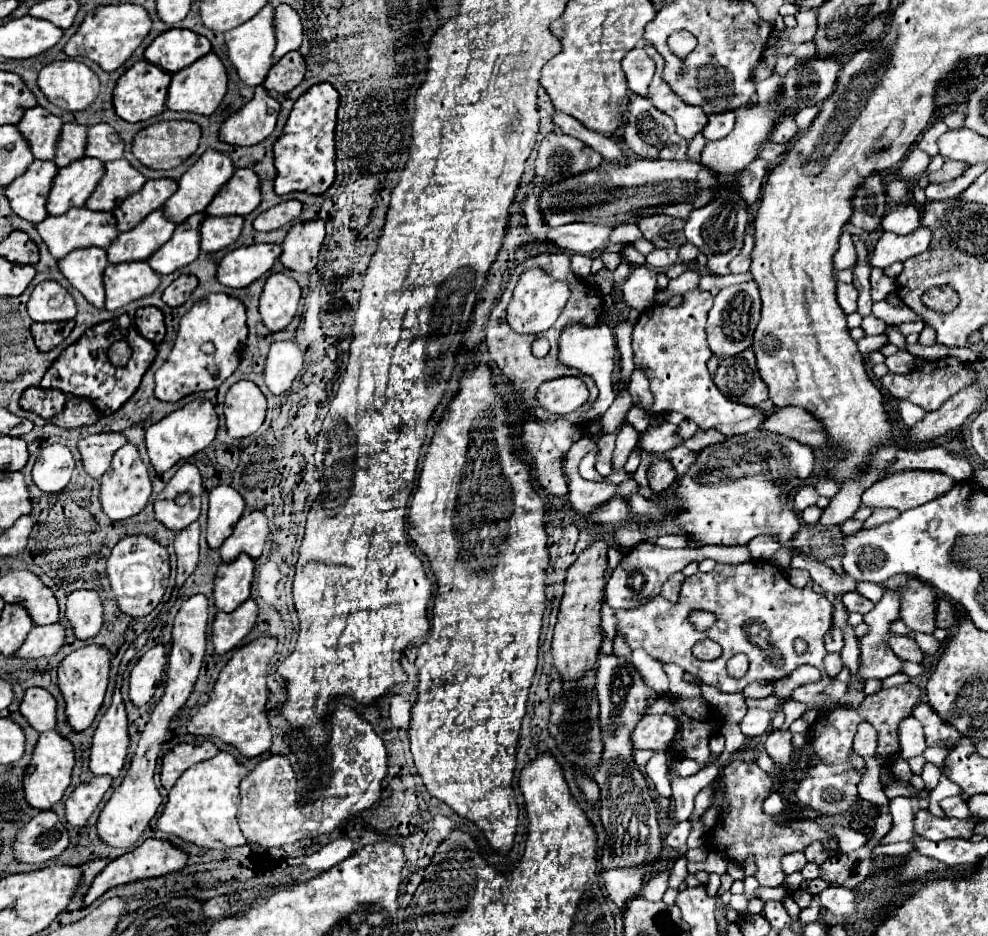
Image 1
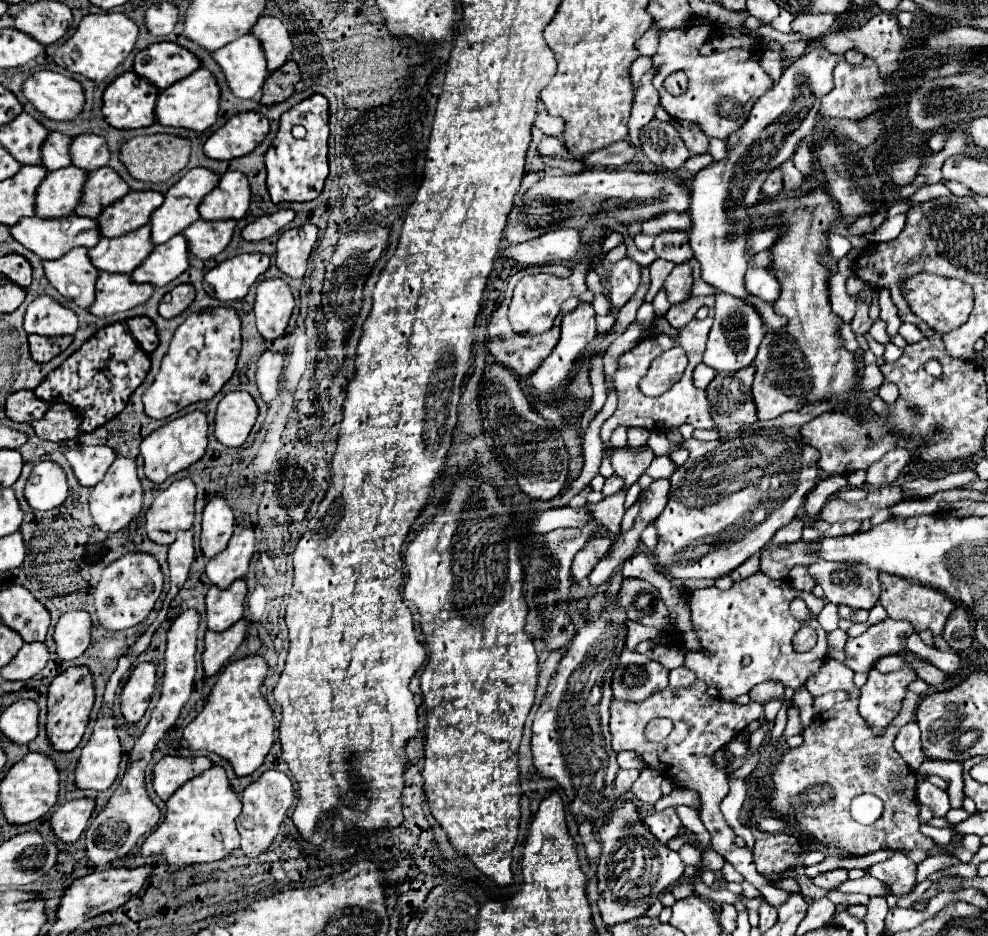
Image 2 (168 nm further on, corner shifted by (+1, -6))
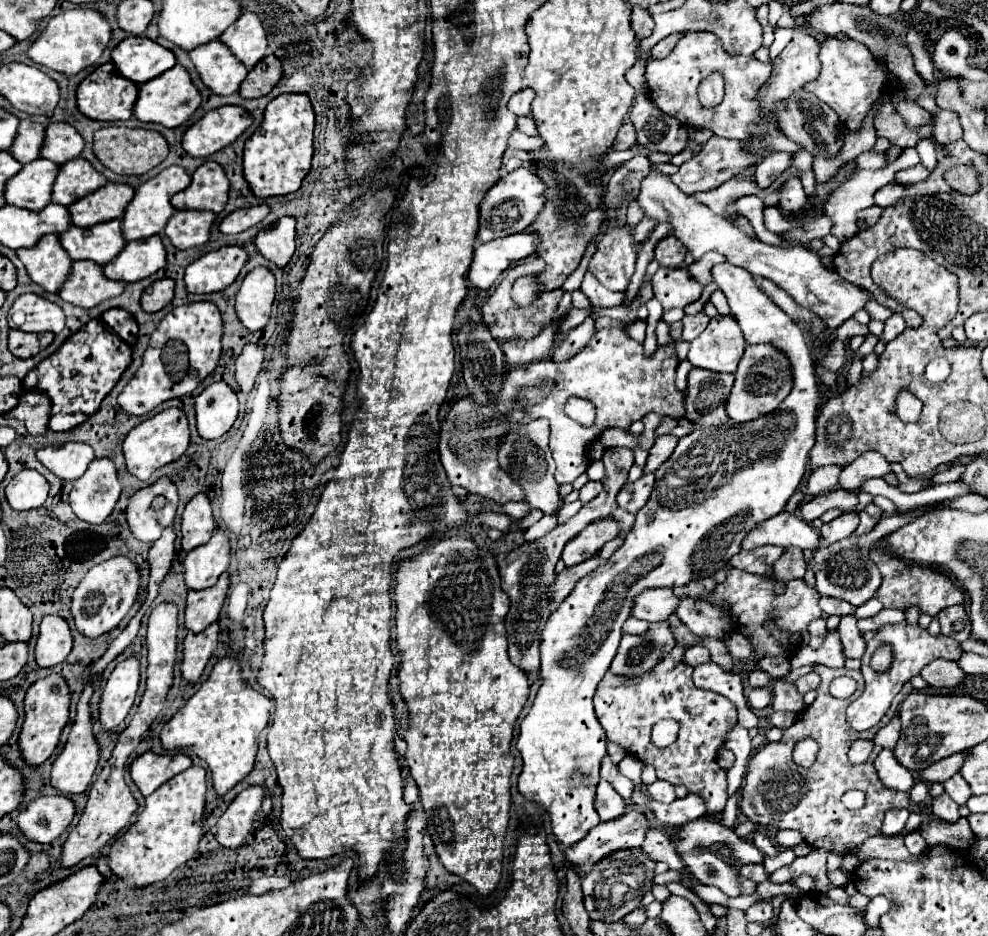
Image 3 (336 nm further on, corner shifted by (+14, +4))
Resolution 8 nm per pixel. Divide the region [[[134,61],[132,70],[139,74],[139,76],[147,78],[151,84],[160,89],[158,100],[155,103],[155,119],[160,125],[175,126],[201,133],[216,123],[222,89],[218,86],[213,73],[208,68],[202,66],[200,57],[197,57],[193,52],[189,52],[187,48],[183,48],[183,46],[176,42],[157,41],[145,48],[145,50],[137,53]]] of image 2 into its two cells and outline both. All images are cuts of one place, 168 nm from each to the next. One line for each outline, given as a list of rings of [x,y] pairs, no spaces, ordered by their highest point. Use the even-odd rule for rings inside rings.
[[[176,42],[152,43],[137,53],[132,70],[160,90],[193,74],[202,66],[200,57]]]
[[[201,66],[165,90],[160,90],[155,103],[155,119],[163,126],[180,127],[197,133],[208,130],[216,123],[221,101],[222,89],[208,68]]]

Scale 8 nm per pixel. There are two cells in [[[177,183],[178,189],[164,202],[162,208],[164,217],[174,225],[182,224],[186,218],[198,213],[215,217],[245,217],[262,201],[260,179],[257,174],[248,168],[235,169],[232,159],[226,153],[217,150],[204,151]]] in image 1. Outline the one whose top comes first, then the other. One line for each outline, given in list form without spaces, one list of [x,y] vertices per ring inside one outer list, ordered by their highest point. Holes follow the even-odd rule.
[[[207,149],[204,151],[198,161],[192,164],[182,174],[182,177],[178,180],[178,189],[164,202],[162,212],[164,217],[174,225],[182,224],[186,218],[198,213],[205,213],[208,204],[212,202],[214,196],[225,182],[228,182],[232,173],[235,172],[235,166],[232,159],[226,154],[217,150]]]
[[[238,168],[208,204],[205,215],[245,217],[262,201],[260,179],[248,168]]]

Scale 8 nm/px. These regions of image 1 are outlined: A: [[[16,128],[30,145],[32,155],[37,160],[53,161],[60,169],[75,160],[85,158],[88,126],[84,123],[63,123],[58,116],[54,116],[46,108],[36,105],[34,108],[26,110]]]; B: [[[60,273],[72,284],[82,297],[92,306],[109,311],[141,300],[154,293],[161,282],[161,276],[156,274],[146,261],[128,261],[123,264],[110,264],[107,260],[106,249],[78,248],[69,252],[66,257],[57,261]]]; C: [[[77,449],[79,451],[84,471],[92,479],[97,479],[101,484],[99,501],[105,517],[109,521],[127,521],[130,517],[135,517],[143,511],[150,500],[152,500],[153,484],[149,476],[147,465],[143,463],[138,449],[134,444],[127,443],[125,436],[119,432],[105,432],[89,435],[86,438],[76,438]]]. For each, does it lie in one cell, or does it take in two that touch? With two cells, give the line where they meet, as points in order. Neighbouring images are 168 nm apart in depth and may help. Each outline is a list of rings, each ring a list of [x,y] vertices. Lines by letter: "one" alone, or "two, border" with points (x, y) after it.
A: two, border (63, 123), (55, 143), (53, 160)
B: two, border (109, 263), (103, 269), (102, 274), (104, 289), (103, 305), (105, 307)
C: two, border (127, 443), (111, 456), (109, 465), (98, 480)

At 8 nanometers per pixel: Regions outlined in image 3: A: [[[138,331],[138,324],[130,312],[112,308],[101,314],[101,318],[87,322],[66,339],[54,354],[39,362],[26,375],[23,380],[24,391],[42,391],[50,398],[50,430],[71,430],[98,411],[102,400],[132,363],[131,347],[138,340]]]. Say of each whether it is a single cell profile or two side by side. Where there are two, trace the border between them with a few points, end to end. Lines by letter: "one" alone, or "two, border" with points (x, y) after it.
A: two, border (98, 319), (115, 333), (131, 346)

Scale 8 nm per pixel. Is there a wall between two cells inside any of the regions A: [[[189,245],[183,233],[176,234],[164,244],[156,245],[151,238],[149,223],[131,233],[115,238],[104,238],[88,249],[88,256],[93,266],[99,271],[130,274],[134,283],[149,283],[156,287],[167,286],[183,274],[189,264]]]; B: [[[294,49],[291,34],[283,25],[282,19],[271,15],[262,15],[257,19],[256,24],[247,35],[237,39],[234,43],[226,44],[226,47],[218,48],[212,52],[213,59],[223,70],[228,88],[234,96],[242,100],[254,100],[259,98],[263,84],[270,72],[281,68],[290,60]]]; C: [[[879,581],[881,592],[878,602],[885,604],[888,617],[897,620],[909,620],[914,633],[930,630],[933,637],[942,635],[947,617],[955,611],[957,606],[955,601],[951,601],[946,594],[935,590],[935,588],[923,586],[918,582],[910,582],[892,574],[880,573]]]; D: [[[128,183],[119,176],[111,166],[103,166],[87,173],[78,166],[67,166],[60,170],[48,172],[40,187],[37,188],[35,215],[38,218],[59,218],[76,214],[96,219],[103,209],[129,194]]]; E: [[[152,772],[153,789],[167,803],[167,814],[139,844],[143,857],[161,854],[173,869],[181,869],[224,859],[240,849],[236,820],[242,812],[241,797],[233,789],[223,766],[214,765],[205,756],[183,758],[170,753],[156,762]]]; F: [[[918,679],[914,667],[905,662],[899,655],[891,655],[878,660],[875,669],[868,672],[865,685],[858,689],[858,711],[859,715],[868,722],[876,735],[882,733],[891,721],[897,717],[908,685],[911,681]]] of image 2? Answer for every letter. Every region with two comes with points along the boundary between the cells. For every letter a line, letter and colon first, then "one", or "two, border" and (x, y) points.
A: two, border (156, 245), (144, 260), (131, 274)
B: two, border (250, 32), (258, 40), (266, 60), (266, 67), (270, 71)
C: one
D: two, border (88, 173), (83, 183), (82, 194), (74, 208), (74, 213)
E: two, border (213, 765), (185, 781), (166, 801)
F: two, border (905, 662), (894, 671), (879, 672), (875, 669)

